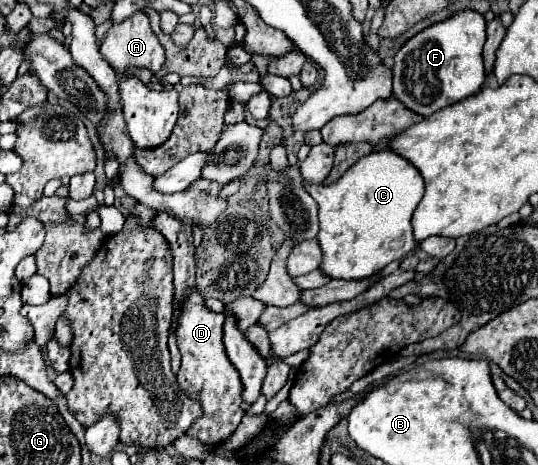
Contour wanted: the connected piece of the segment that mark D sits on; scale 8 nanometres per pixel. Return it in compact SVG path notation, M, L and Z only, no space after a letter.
M199 288L187 290L179 306L179 318L175 328L177 348L181 352L181 370L177 374L177 380L183 392L189 398L199 400L203 406L203 416L189 426L187 434L197 436L205 446L211 448L225 444L245 416L245 412L241 410L241 380L235 368L231 368L223 346L223 322L225 314L211 312L205 306L205 298L201 296Z

